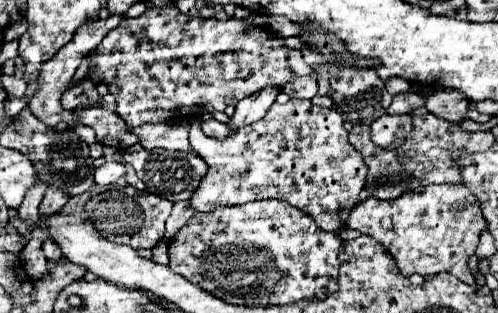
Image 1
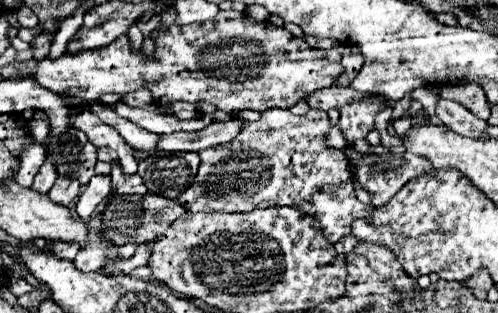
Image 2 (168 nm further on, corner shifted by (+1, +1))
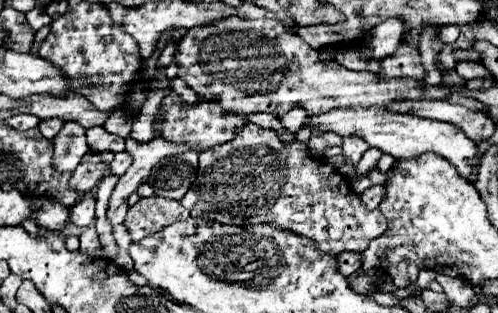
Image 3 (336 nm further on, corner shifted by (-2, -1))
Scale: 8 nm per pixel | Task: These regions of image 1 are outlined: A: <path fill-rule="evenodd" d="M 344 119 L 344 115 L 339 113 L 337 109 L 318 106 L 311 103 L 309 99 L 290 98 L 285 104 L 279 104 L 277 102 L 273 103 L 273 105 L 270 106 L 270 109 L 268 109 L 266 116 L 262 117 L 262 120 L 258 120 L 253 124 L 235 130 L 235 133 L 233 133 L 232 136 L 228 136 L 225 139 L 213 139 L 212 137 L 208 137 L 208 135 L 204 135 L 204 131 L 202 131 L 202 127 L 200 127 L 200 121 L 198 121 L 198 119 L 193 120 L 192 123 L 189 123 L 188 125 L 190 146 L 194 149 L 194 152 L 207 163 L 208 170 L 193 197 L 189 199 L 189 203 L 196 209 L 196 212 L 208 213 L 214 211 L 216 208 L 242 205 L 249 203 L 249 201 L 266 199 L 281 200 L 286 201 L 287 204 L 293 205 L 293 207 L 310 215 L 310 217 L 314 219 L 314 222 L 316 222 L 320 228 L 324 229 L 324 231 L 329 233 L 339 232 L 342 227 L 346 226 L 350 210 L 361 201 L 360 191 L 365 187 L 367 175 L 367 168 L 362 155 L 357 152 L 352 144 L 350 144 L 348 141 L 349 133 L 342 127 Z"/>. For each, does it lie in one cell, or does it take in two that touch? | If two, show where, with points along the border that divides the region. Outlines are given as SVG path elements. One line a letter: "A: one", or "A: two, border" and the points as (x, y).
A: one

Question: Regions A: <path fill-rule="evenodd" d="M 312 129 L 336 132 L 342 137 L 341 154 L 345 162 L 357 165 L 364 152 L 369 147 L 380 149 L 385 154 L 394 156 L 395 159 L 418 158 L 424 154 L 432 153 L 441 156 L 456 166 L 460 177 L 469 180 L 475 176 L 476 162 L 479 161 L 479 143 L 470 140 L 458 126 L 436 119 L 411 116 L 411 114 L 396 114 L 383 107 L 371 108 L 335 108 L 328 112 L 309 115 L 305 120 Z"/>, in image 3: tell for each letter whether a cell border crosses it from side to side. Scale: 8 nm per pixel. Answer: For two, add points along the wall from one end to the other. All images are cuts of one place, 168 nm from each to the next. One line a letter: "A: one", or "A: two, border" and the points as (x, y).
A: two, border (342, 137), (355, 133), (369, 146)

